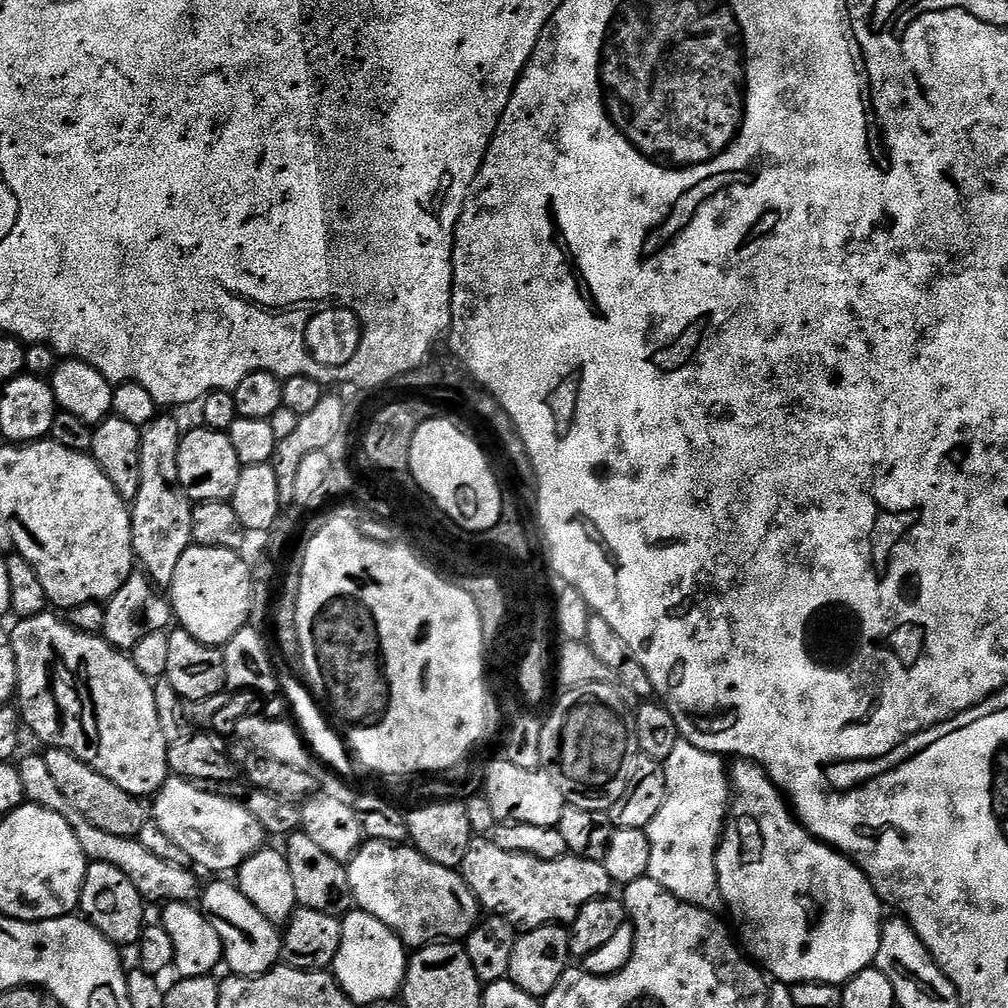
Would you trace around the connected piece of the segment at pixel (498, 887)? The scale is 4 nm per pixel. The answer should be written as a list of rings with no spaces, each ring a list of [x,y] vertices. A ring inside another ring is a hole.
[[[474,838],[458,871],[485,913],[506,918],[506,922],[524,932],[547,924],[571,925],[586,902],[607,896],[614,888],[601,861],[569,854],[561,860],[546,862],[530,854],[498,850],[491,838]]]

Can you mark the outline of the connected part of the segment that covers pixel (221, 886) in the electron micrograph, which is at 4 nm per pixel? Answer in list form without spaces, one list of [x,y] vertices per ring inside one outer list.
[[[216,878],[212,885],[205,887],[198,896],[198,907],[203,912],[204,917],[210,922],[210,926],[214,926],[214,930],[218,930],[218,938],[222,938],[222,946],[224,947],[223,963],[228,964],[227,971],[234,976],[261,976],[266,974],[272,968],[277,967],[282,960],[282,932],[277,925],[270,922],[270,918],[266,918],[266,914],[255,908],[254,902],[250,902],[250,898],[246,898],[246,894],[242,894],[242,890],[235,883],[229,882],[227,879]]]

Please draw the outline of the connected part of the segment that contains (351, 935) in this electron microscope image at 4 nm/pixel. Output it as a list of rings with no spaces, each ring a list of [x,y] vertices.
[[[353,910],[340,921],[342,942],[331,966],[331,973],[340,984],[340,989],[358,1006],[384,1004],[401,995],[404,979],[408,973],[409,949],[374,914]]]

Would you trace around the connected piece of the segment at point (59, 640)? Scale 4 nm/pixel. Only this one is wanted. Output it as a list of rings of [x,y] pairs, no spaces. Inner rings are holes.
[[[49,610],[38,614],[34,618],[26,618],[25,620],[17,619],[16,629],[11,629],[12,645],[14,646],[14,654],[18,662],[18,711],[22,717],[22,724],[25,729],[28,728],[44,743],[48,748],[61,748],[70,754],[74,754],[82,762],[89,764],[94,770],[98,770],[98,774],[102,774],[102,778],[110,778],[110,782],[114,782],[114,786],[122,786],[122,790],[126,790],[126,794],[134,794],[141,798],[155,797],[160,791],[160,787],[170,779],[168,770],[168,743],[166,737],[162,735],[162,725],[158,723],[158,706],[154,698],[153,681],[147,680],[145,676],[138,670],[138,666],[134,666],[134,662],[119,648],[112,647],[103,635],[91,636],[85,632],[80,632],[68,623],[67,619],[55,616],[55,611]]]

